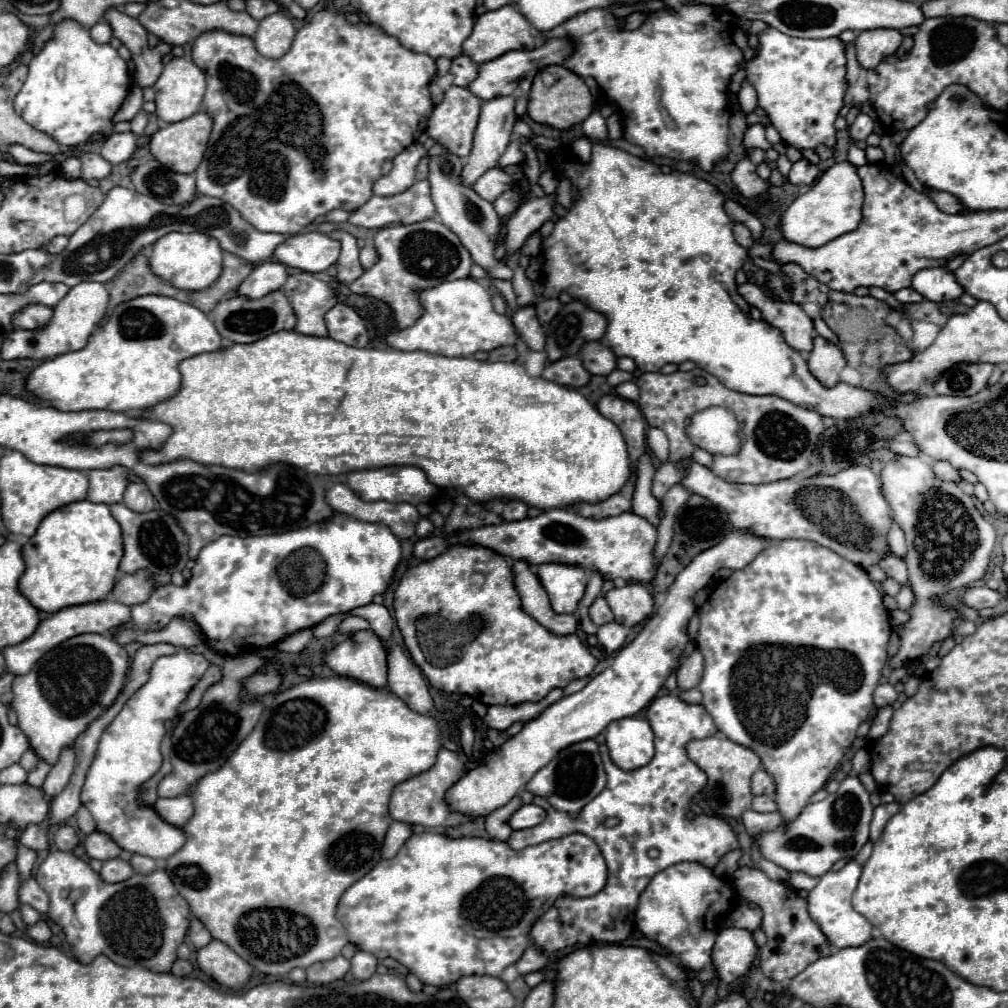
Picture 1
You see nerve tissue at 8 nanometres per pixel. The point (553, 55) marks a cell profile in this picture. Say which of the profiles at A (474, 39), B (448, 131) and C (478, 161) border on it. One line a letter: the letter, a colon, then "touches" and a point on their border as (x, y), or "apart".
A: touches (506, 53)
B: touches (474, 94)
C: touches (496, 96)

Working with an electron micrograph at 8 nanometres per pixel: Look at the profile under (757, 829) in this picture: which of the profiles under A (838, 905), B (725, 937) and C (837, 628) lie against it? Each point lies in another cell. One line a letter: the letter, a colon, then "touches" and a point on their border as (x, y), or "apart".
A: apart
B: apart
C: touches (780, 816)

